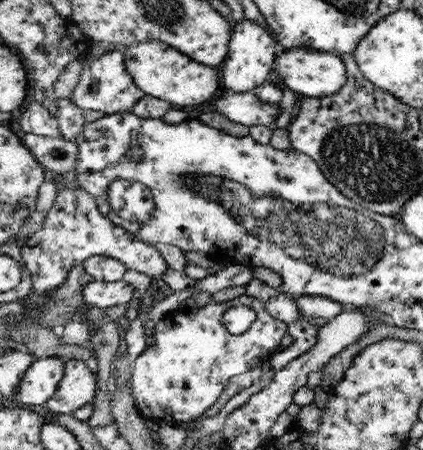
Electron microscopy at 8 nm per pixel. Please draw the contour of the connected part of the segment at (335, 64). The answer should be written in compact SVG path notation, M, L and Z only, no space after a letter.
M293 47L280 50L274 68L275 72L279 74L279 78L283 80L283 84L298 96L321 98L335 95L348 82L347 65L341 56L335 56L333 53L318 51L309 47Z

